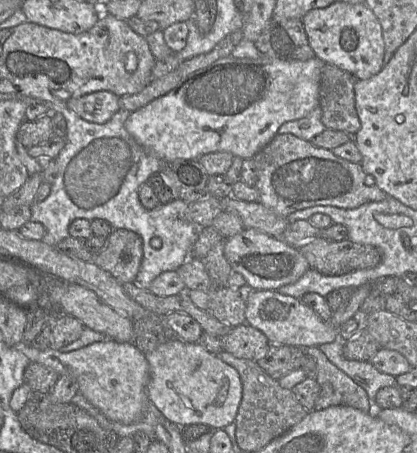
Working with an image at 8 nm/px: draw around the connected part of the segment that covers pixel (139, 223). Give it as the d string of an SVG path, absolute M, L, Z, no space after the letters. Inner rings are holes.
M39 99L24 100L27 101L27 105L44 103L50 113L62 113L67 123L66 144L55 159L58 167L57 178L51 184L49 196L42 202L33 203L31 206L31 221L41 223L46 229L46 234L42 239L45 243L56 246L60 241L69 237L69 225L78 218L89 221L103 219L110 223L113 229L133 231L141 237L143 244L143 257L135 282L144 289L148 289L151 282L161 273L176 271L190 258L191 249L200 228L183 220L184 210L189 203L174 199L166 204L160 204L154 209L146 209L139 200L140 187L148 183L152 175L161 171L164 162L138 144L126 130L125 121L131 112L120 109L107 122L98 124L81 118L66 105L54 105ZM153 237L161 238L161 248L154 249L151 246L150 241Z

